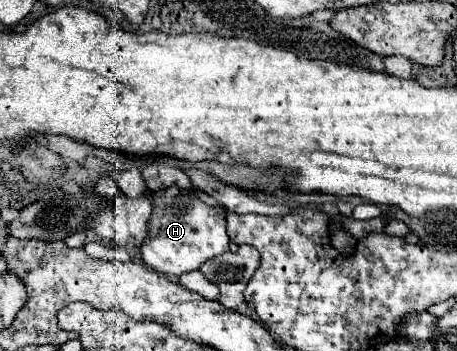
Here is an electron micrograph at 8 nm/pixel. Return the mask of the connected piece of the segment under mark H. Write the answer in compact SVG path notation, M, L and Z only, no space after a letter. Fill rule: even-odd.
M171 185L153 191L153 213L147 221L147 239L141 245L141 259L157 273L179 277L181 273L195 271L199 265L229 249L229 235L225 225L225 209L207 205L195 191Z

